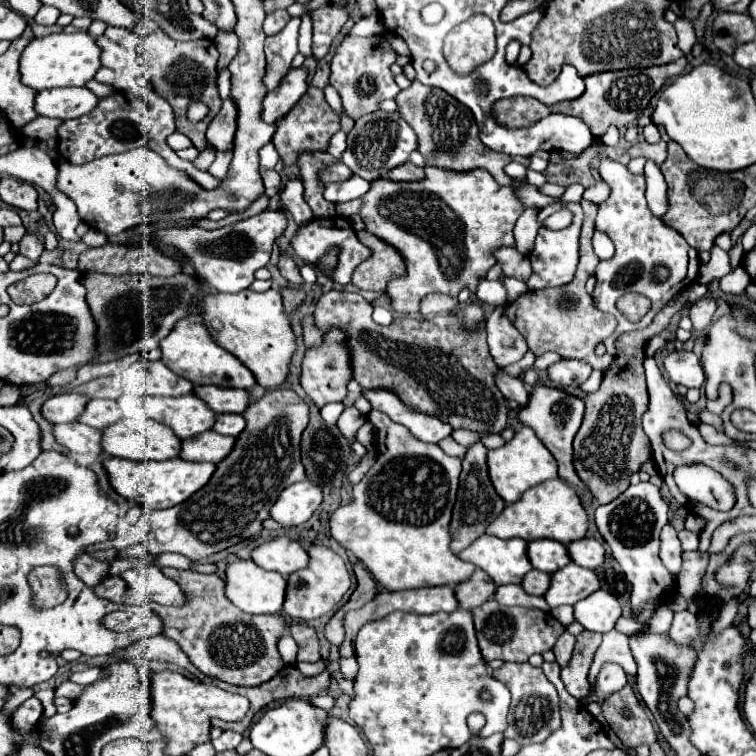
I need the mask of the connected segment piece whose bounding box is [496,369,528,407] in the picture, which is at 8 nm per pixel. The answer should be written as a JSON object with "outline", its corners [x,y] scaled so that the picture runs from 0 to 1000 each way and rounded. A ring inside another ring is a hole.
{"outline":[[[664,488],[659,491],[656,496],[656,509],[659,515],[664,517],[664,522],[675,530],[683,530],[688,538],[693,538],[698,533],[698,517],[696,517],[696,509],[690,501],[683,501],[683,499],[672,499]]]}

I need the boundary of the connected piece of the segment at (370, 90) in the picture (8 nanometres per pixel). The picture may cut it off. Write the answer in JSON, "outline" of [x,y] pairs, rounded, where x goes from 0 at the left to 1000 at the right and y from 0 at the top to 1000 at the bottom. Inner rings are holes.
{"outline":[[[455,49],[447,60],[444,73],[439,78],[439,99],[437,110],[452,128],[455,144],[463,155],[474,157],[484,149],[500,144],[500,136],[508,131],[521,131],[529,123],[529,115],[521,107],[516,86],[524,81],[524,70],[519,67],[511,52],[497,49]]]}

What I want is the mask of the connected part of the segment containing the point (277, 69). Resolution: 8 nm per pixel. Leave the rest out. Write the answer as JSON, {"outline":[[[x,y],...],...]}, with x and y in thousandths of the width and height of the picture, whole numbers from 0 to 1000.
{"outline":[[[386,22],[370,44],[352,49],[352,60],[349,60],[349,70],[352,70],[349,115],[352,120],[365,118],[370,107],[376,104],[376,99],[386,91],[386,78],[394,70],[394,36],[397,36],[397,22]]]}

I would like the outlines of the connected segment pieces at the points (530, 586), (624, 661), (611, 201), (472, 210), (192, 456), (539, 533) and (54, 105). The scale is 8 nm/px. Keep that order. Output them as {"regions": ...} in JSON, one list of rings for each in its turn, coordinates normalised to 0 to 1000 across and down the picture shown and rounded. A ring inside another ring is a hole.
{"regions":[[[[704,753],[704,755],[698,755],[693,761],[693,766],[690,766],[688,774],[693,776],[693,782],[698,787],[720,787],[722,779],[725,779],[725,774],[728,774],[728,761],[717,758],[712,753]]],[[[815,832],[798,839],[796,851],[788,861],[786,877],[780,882],[778,899],[784,909],[796,877],[811,876],[819,878],[829,893],[841,893],[843,878],[832,857],[831,843]]],[[[791,202],[791,213],[794,213],[791,226],[794,226],[794,234],[807,247],[807,261],[791,271],[788,303],[804,308],[804,313],[810,316],[810,321],[815,327],[815,335],[810,343],[791,348],[788,382],[786,382],[783,393],[786,393],[788,409],[812,417],[817,425],[812,443],[796,451],[802,464],[807,470],[815,470],[815,462],[812,462],[815,446],[828,438],[857,433],[862,427],[862,419],[884,401],[884,396],[889,396],[897,385],[907,382],[910,374],[921,372],[926,343],[923,343],[923,335],[907,321],[907,316],[894,303],[881,300],[870,287],[862,284],[862,279],[857,276],[854,261],[852,261],[852,250],[854,250],[852,234],[836,231],[823,216],[810,213],[802,202]],[[873,348],[878,348],[886,356],[886,366],[881,374],[862,374],[862,366],[860,366],[862,353],[873,351]],[[828,388],[849,388],[862,398],[862,411],[854,417],[854,422],[849,422],[844,427],[833,427],[831,422],[825,422],[820,417],[820,411],[815,409],[815,398],[817,398],[817,393],[823,393]]],[[[561,221],[561,229],[561,239],[540,242],[503,234],[489,242],[481,261],[444,271],[450,287],[476,284],[489,308],[532,335],[540,364],[519,369],[511,382],[519,409],[526,417],[553,414],[556,398],[569,388],[587,388],[593,393],[603,393],[611,382],[630,388],[635,369],[656,348],[651,332],[664,324],[680,327],[677,303],[693,279],[677,247],[656,245],[640,224],[601,229]]],[[[270,570],[259,578],[243,581],[238,589],[238,604],[246,610],[275,610],[286,612],[294,610],[310,589],[312,578],[299,578],[286,570]]],[[[730,634],[698,647],[688,657],[688,663],[669,668],[667,679],[661,679],[661,684],[656,684],[643,697],[643,705],[656,708],[661,713],[677,713],[677,710],[690,710],[693,716],[733,713],[741,716],[743,721],[751,721],[762,713],[770,713],[775,708],[775,700],[778,700],[778,681],[767,668],[767,660],[759,652],[759,647],[751,644],[743,634]]],[[[114,115],[106,118],[58,118],[48,123],[45,144],[56,155],[69,152],[93,152],[93,155],[74,155],[74,157],[101,157],[111,149],[119,149],[130,136],[130,128],[116,120]]]]}

